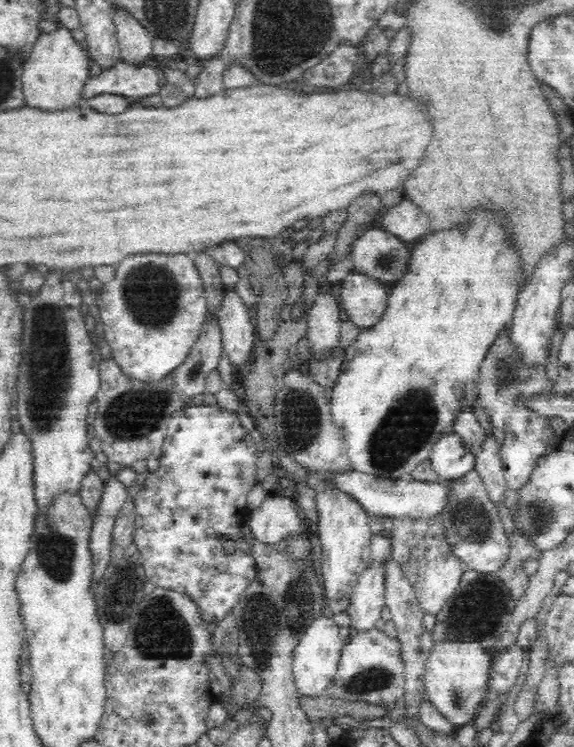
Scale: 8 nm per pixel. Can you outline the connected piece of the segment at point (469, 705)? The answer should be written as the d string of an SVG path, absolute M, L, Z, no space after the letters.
M472 642L447 643L434 646L430 652L424 678L426 702L452 726L471 724L477 716L478 707L487 699L486 686L491 664L487 651Z

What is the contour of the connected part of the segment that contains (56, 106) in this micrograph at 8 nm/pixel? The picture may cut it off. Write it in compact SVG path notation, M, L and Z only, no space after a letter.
M63 25L56 32L52 30L43 32L34 44L34 50L26 64L22 67L21 83L23 86L23 97L25 106L28 108L40 109L44 112L66 112L74 108L80 108L86 104L86 82L88 75L88 55L83 43L72 39L70 31Z

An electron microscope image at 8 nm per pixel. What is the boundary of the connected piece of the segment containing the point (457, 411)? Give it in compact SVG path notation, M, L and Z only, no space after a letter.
M476 220L473 222L476 226L472 232L438 232L438 234L427 234L424 241L413 250L413 259L410 260L410 267L405 276L398 280L398 284L390 290L390 296L387 296L387 307L382 311L380 318L369 327L363 327L358 335L346 348L342 348L340 366L329 388L329 411L332 425L340 431L343 436L342 445L345 447L345 459L348 468L370 475L380 480L398 480L409 478L418 464L429 460L433 444L437 442L438 437L444 432L445 428L453 426L454 422L461 416L466 408L476 402L479 395L479 386L481 383L481 362L486 358L486 354L491 345L504 330L506 323L511 319L516 292L514 290L515 276L518 271L514 271L513 252L509 249L503 250L501 244L497 244L499 232L494 232L491 222L486 220Z

